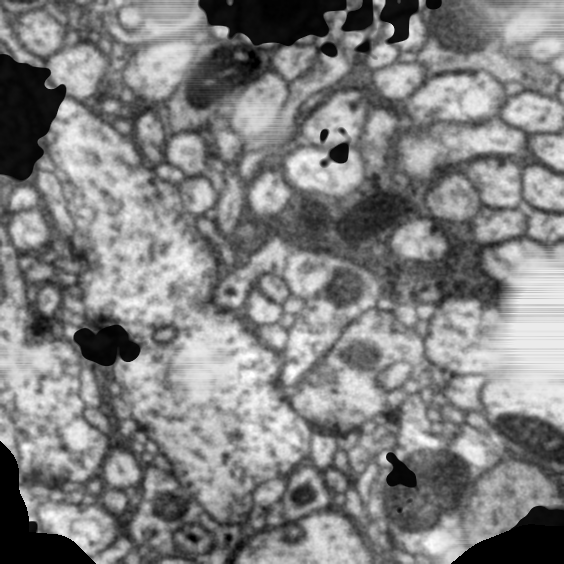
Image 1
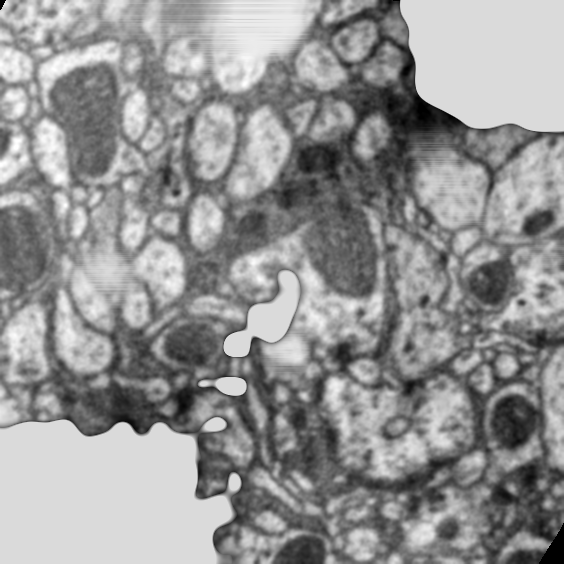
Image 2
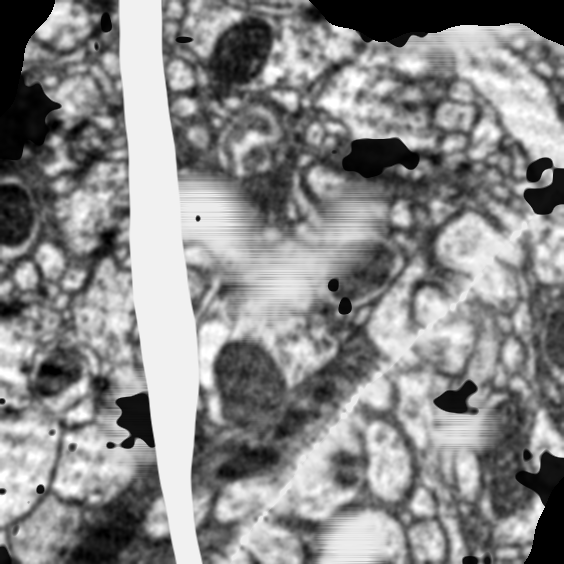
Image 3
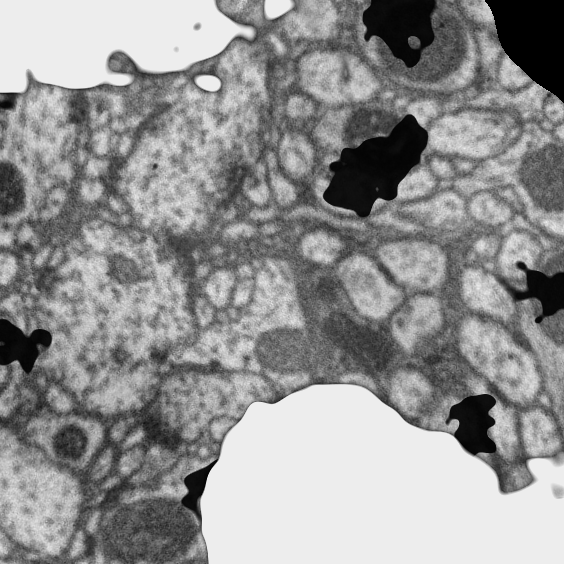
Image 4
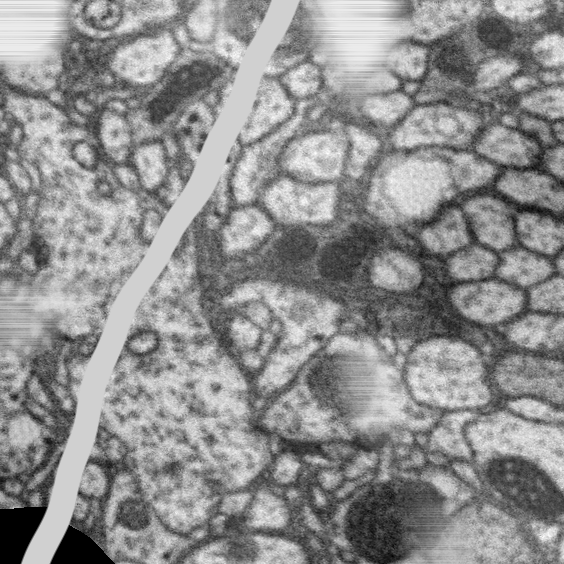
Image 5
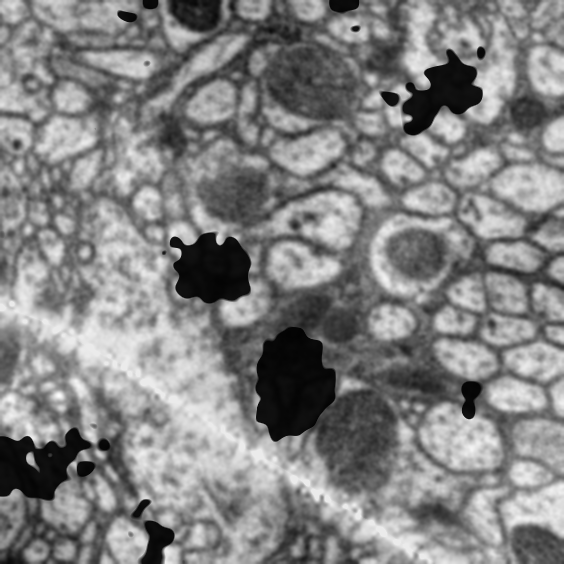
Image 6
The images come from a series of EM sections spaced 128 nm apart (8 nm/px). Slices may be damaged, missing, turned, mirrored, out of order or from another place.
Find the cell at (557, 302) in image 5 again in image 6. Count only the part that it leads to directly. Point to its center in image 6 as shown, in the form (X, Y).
(541, 361)

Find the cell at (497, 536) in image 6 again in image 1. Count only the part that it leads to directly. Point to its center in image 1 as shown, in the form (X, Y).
(463, 392)

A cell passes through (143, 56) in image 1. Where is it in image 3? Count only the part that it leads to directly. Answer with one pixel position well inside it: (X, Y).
(468, 243)

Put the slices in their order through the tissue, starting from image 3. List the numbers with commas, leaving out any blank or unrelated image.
3, 2, 4, 1, 5, 6

